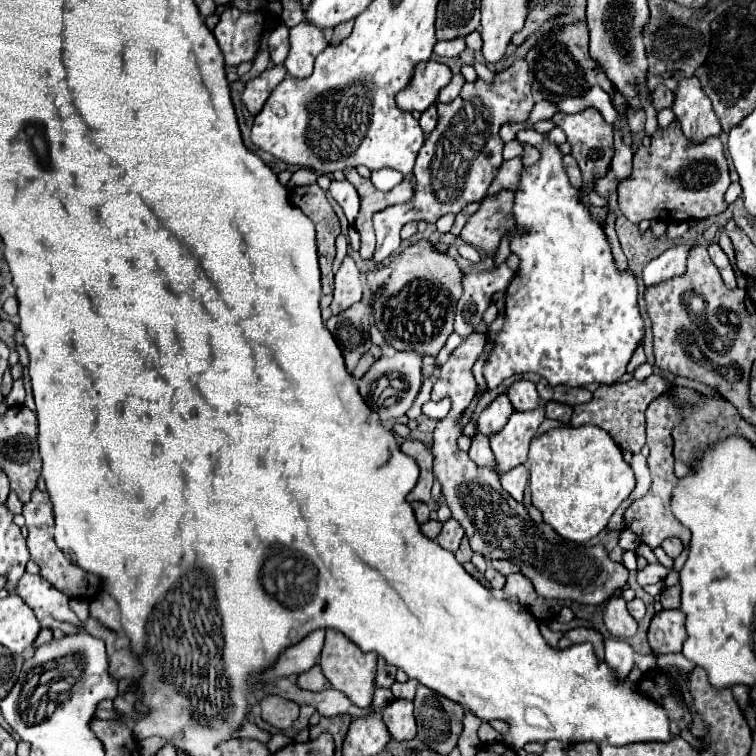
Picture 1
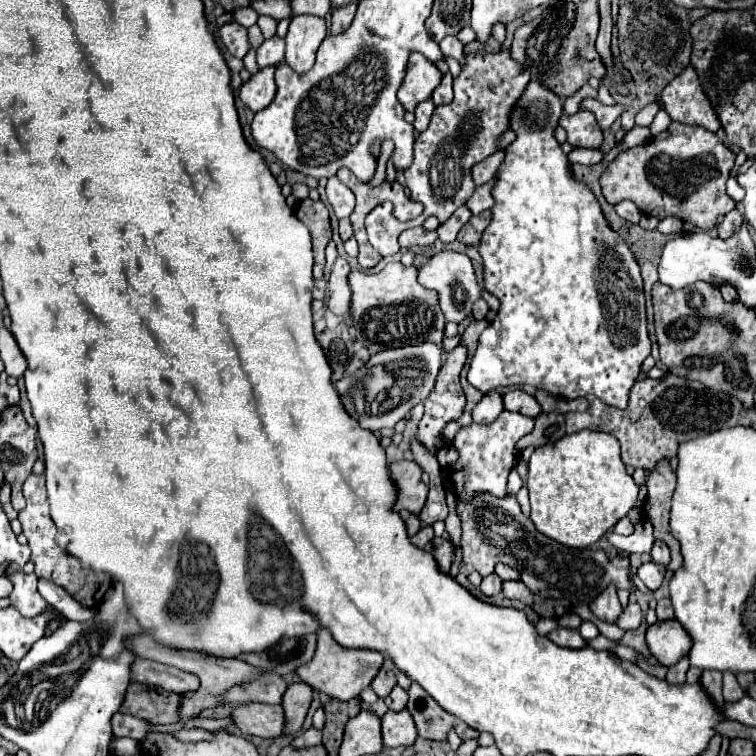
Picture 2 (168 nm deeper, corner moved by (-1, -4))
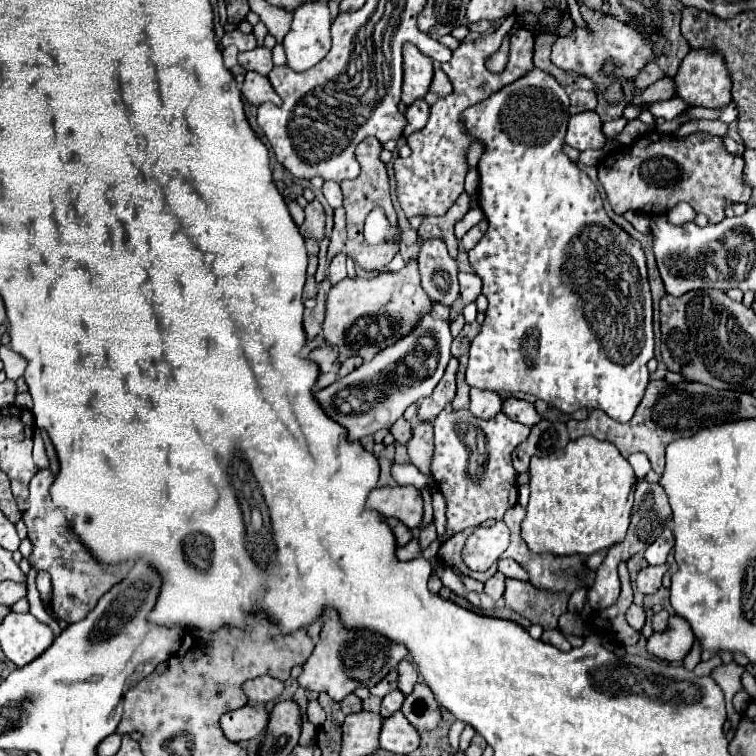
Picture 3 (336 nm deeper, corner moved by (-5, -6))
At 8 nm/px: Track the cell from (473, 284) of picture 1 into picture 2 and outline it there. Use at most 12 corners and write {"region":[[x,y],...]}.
{"region":[[441,251],[417,281],[437,291],[445,319],[461,323],[481,297],[471,259]]}

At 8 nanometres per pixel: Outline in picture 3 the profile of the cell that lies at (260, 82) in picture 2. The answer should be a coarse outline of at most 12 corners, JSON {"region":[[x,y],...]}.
{"region":[[247,73],[243,97],[251,105],[275,103],[281,97],[265,75]]}

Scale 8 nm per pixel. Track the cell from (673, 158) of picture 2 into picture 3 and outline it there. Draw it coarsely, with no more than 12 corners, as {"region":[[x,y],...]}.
{"region":[[653,131],[599,163],[617,215],[747,203],[723,137]]}

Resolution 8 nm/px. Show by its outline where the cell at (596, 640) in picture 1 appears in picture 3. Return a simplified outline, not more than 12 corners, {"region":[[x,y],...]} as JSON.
{"region":[[559,629],[545,631],[541,641],[561,651],[571,651],[571,643]]}

